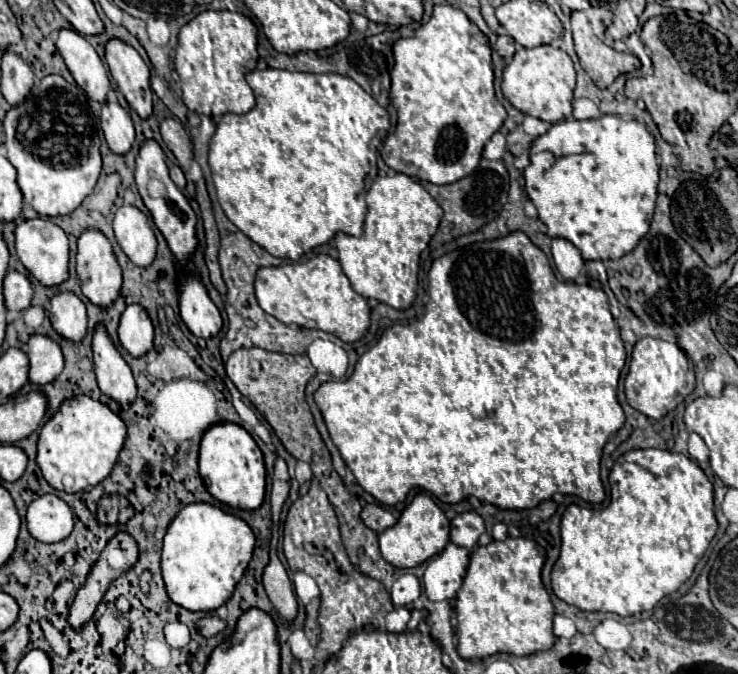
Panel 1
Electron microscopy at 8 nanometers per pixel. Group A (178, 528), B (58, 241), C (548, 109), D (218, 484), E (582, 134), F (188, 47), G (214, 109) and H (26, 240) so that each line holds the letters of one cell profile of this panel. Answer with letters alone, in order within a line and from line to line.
A
B H
C
D
E
F G

